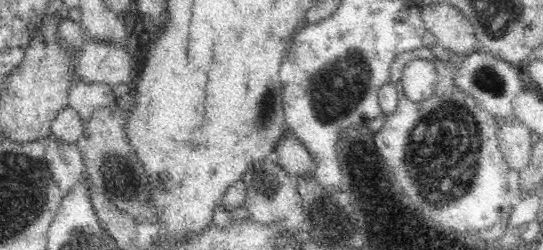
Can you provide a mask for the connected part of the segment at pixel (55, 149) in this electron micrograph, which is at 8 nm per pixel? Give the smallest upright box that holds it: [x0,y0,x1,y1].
[44,136,83,197]

